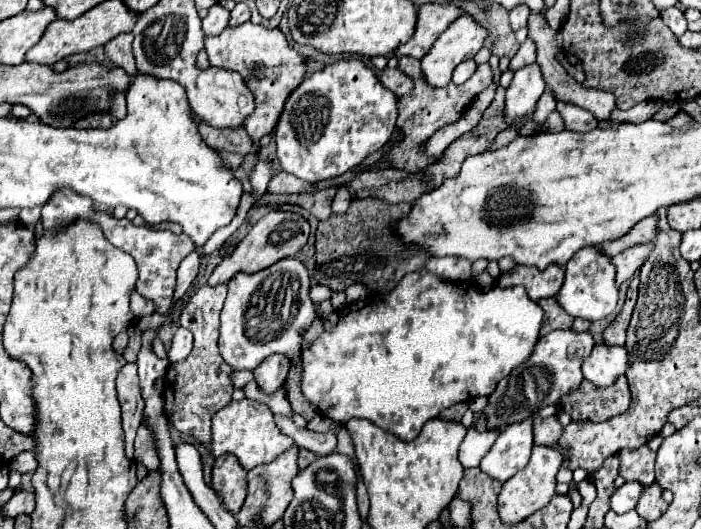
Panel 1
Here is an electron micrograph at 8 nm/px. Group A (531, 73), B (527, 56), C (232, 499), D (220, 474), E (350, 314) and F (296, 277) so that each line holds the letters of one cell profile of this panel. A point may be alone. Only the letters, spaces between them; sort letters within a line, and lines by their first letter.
A
B
C D
E
F

